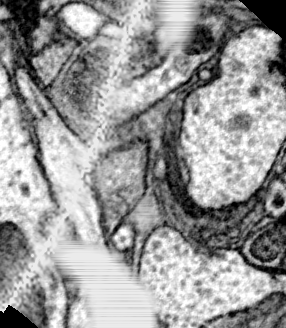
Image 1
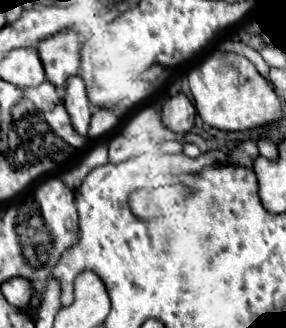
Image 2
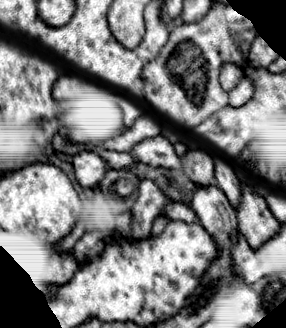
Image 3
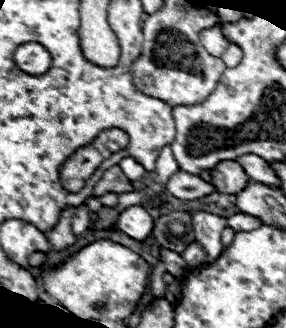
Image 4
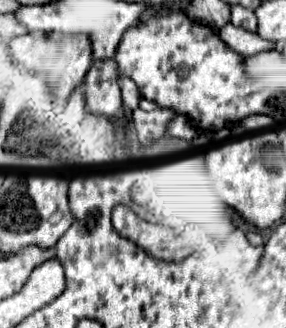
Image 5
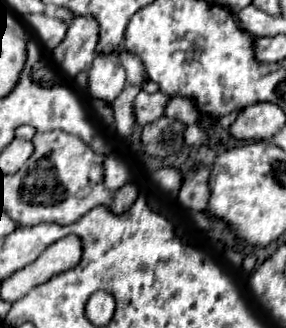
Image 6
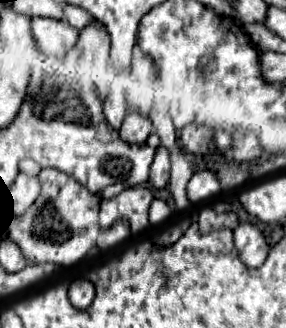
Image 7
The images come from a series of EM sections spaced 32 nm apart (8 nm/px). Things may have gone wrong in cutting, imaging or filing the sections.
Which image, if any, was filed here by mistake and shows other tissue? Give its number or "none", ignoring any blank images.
1

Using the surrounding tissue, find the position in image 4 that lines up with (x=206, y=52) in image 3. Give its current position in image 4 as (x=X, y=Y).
(x=183, y=29)

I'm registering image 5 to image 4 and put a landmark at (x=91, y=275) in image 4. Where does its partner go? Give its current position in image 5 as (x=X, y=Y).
(x=245, y=178)

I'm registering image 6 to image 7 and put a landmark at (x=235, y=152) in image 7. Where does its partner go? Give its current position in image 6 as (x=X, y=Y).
(x=202, y=144)

